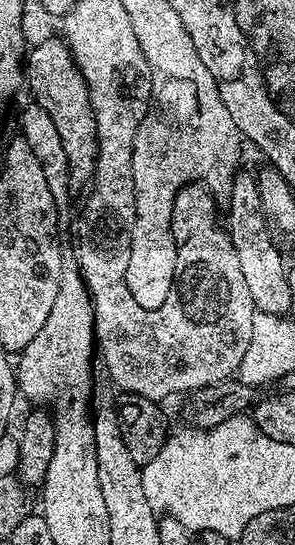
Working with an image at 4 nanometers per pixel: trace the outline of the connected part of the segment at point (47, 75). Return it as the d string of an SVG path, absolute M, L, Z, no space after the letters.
M62 38L43 39L25 55L25 84L31 90L30 98L53 121L61 136L61 145L69 161L72 184L90 184L95 173L95 161L99 157L99 138L95 128L93 109L89 101L89 89L85 77L77 69L71 50Z

